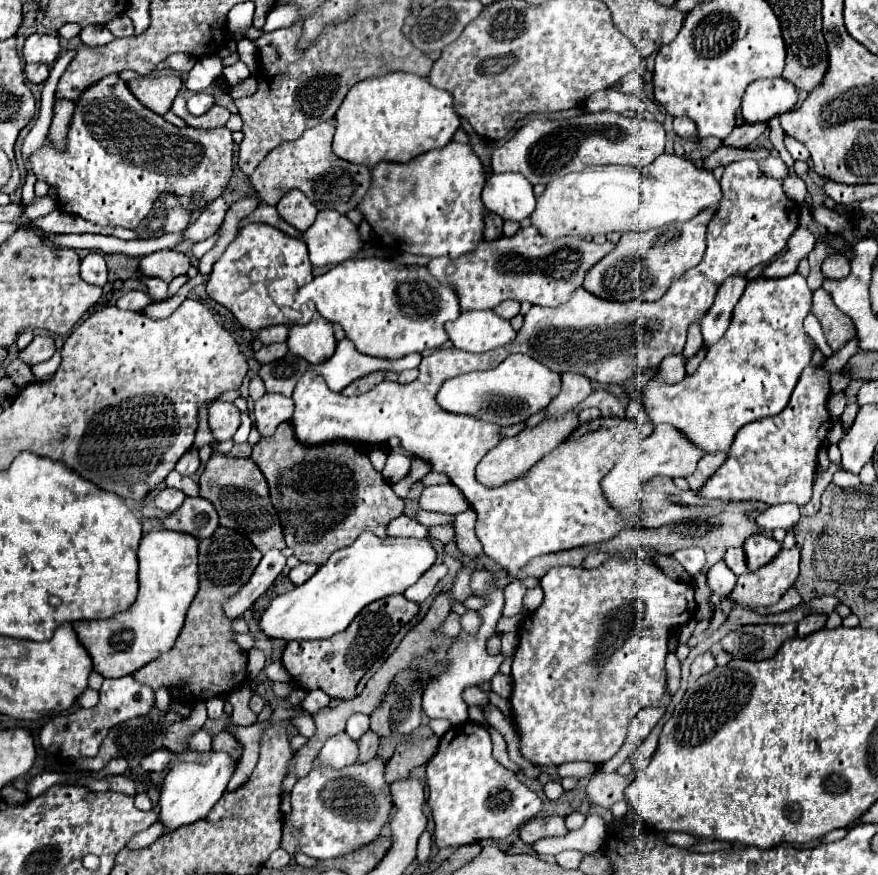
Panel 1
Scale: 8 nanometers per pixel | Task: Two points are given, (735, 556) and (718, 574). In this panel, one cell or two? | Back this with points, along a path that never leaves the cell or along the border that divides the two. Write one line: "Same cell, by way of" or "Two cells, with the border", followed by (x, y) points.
Two cells, with the border (722, 560), (727, 564), (727, 567), (729, 567), (729, 569), (731, 569), (731, 571), (738, 578)

